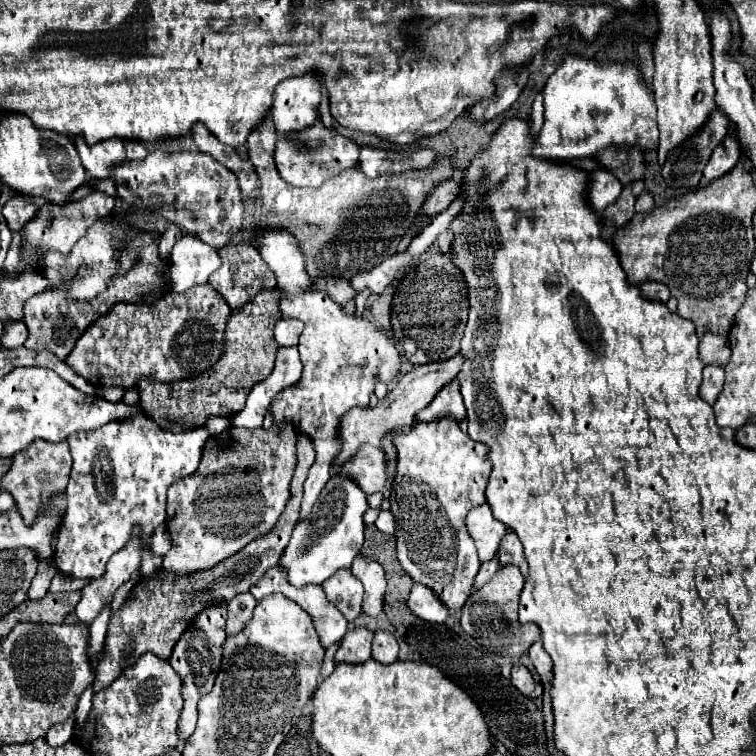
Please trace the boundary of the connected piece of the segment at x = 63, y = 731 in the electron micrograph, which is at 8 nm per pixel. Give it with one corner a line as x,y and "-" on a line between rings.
71,718
67,722
61,722
53,728
49,728
49,732
45,736
47,744
51,744
51,746
61,746
61,744
69,742
71,738
73,738
73,720

